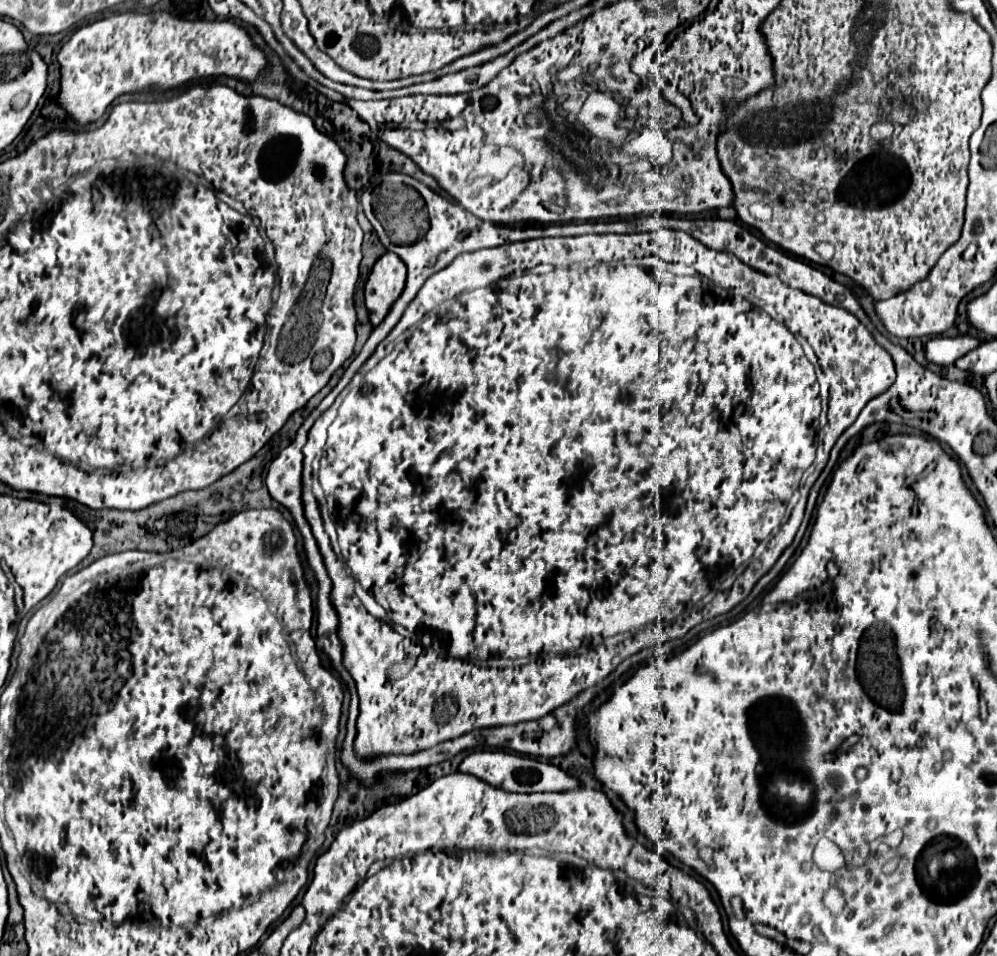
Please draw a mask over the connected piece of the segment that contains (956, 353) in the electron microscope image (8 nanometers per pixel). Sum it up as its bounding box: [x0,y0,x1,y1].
[926,335,980,365]

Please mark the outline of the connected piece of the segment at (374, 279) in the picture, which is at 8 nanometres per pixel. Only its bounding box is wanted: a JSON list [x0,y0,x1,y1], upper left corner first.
[364,253,406,327]

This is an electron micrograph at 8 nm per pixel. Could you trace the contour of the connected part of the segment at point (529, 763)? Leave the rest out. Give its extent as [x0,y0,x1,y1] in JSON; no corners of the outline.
[458,751,580,793]

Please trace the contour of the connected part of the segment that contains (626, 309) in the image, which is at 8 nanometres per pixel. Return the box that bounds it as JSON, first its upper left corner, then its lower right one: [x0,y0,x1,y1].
[304,229,896,757]

